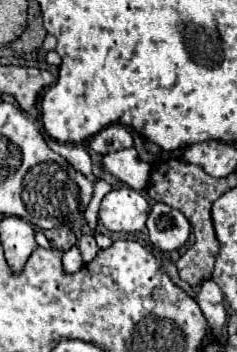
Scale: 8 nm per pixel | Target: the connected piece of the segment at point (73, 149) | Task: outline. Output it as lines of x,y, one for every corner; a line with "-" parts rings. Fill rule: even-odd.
45,136
45,138
47,138
49,148
53,148
57,154
65,156
65,160
69,160
69,164
73,168
77,168
77,171
81,172
89,180
95,179
92,174
91,158
87,150
83,150
81,146
75,146
75,144
61,144
61,142
57,142
57,140
49,138
49,136

